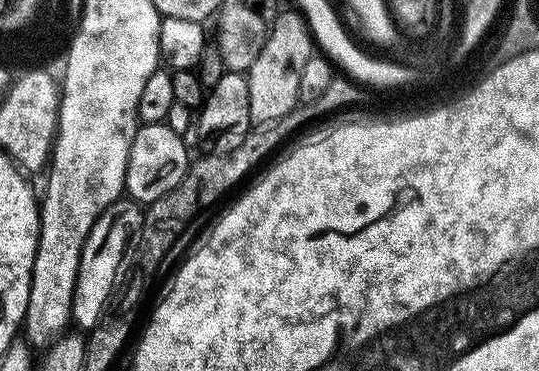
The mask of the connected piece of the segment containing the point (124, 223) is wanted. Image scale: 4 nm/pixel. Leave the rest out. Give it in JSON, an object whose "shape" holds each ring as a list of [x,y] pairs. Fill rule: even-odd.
{"shape":[[[124,197],[104,208],[96,219],[96,224],[88,230],[88,239],[80,254],[80,272],[76,278],[76,295],[72,299],[72,316],[80,327],[95,328],[100,320],[102,309],[114,293],[116,274],[120,271],[120,262],[124,259],[124,250],[128,247],[128,234],[145,222],[145,212],[141,204]]]}

